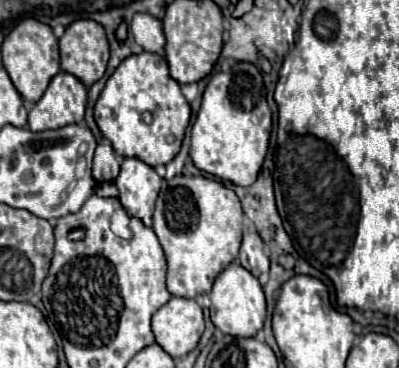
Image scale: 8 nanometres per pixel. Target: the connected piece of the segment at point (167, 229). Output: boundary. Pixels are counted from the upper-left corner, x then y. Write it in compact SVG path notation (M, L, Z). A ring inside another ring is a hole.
M177 174L165 180L153 214L153 230L167 256L167 290L173 296L195 298L209 292L213 274L237 258L243 234L243 210L237 194L207 176Z

